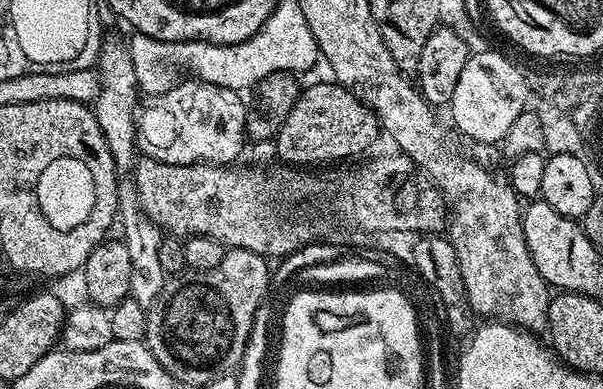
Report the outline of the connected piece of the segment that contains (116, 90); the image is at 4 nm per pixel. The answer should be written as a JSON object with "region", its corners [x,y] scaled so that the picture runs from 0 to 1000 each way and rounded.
{"region":[[[177,103],[171,108],[159,180],[166,195],[164,244],[153,270],[158,303],[182,378],[184,406],[189,409],[194,458],[194,545],[199,576],[202,573],[202,617],[216,653],[216,728],[214,761],[245,792],[257,766],[267,753],[267,743],[277,722],[269,676],[262,663],[262,635],[267,630],[270,596],[257,576],[249,571],[234,542],[232,517],[227,512],[226,470],[217,455],[224,437],[224,416],[229,404],[229,344],[226,337],[224,293],[229,280],[229,249],[232,231],[222,185],[222,162],[216,129],[207,113],[196,105]]]}

